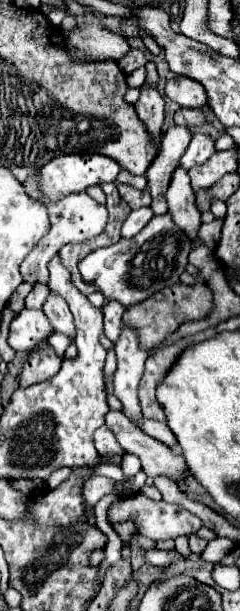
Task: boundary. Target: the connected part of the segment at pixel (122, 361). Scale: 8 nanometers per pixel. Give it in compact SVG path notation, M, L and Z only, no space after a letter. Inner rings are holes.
M122 328L120 338L116 342L116 356L118 356L118 370L114 374L114 396L120 398L124 404L124 414L132 422L142 418L140 404L138 404L138 382L144 372L144 360L148 358L148 352L140 348L138 332L132 328Z

